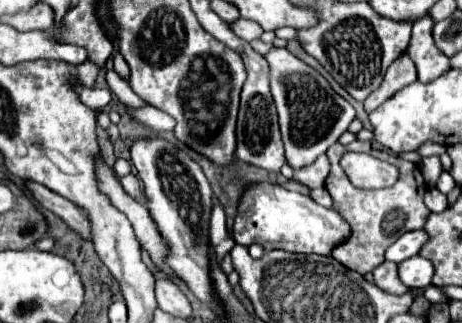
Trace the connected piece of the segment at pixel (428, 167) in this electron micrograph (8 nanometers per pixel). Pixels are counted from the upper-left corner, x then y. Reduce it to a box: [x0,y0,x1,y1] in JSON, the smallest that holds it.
[421,156,443,186]

